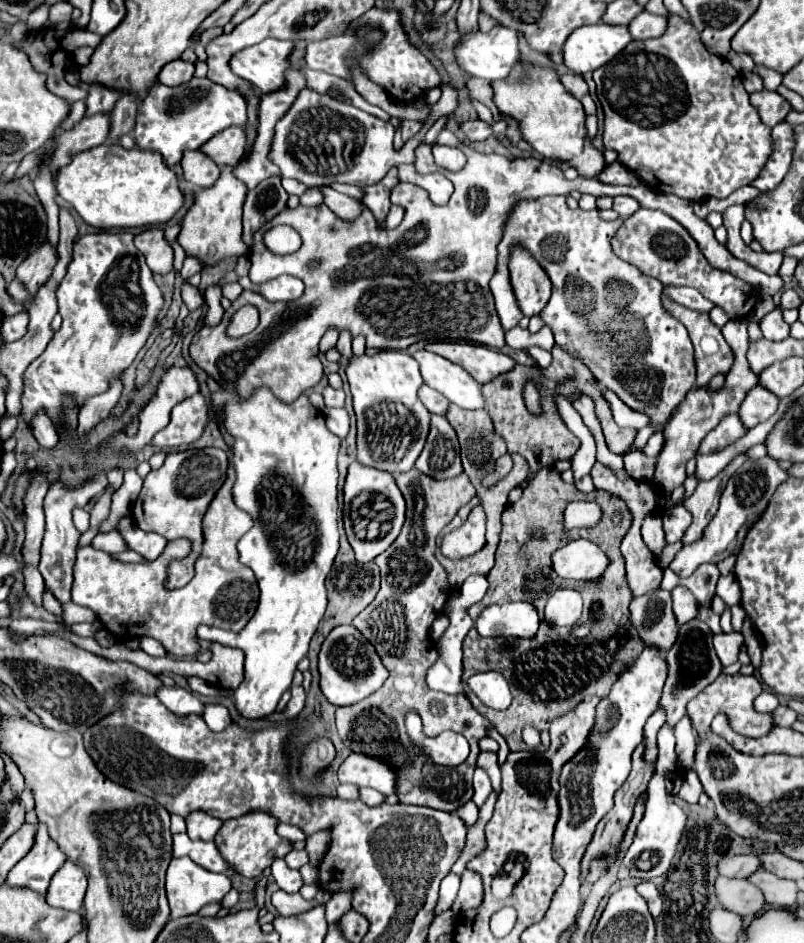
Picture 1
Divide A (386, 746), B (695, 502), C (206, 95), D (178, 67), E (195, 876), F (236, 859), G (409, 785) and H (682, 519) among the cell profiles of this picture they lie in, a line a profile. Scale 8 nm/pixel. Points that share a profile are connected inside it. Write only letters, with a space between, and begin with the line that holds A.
A G
B
C
D
E
F
H

